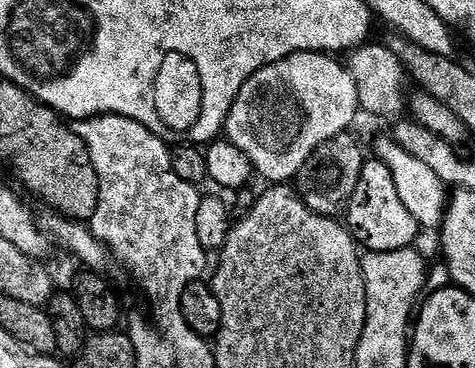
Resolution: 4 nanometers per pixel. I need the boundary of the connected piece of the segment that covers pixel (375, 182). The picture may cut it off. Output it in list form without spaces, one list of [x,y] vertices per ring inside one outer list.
[[[378,159],[364,160],[361,175],[357,179],[357,191],[353,191],[345,210],[345,224],[355,244],[367,253],[409,249],[421,236],[418,223],[413,215],[409,215],[409,211],[405,211],[405,203],[401,203],[401,195],[397,195],[397,186],[393,184],[393,175],[389,175],[389,167],[385,167],[385,163]]]

